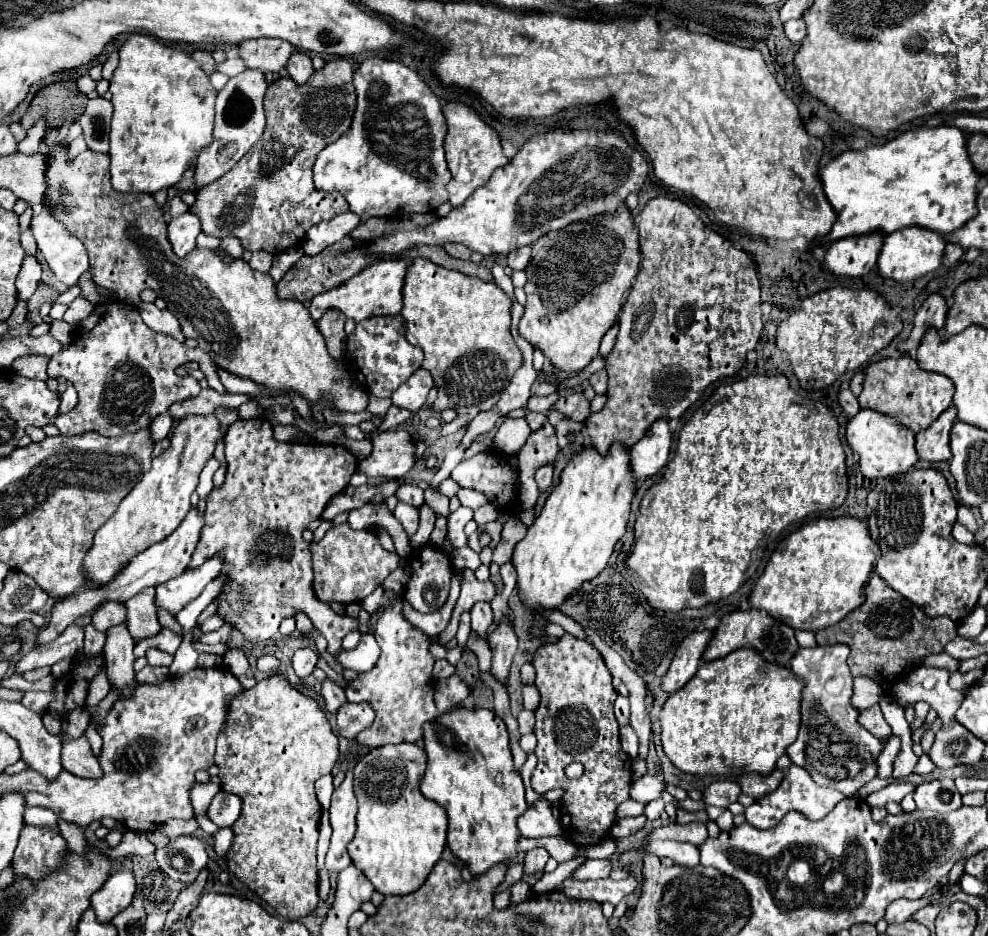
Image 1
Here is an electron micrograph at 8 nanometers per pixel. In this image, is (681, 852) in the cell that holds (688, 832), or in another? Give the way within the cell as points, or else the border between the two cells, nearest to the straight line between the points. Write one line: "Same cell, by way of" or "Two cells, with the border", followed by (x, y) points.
Two cells, with the border (649, 840), (671, 839), (674, 841), (690, 842), (694, 845), (697, 845)

